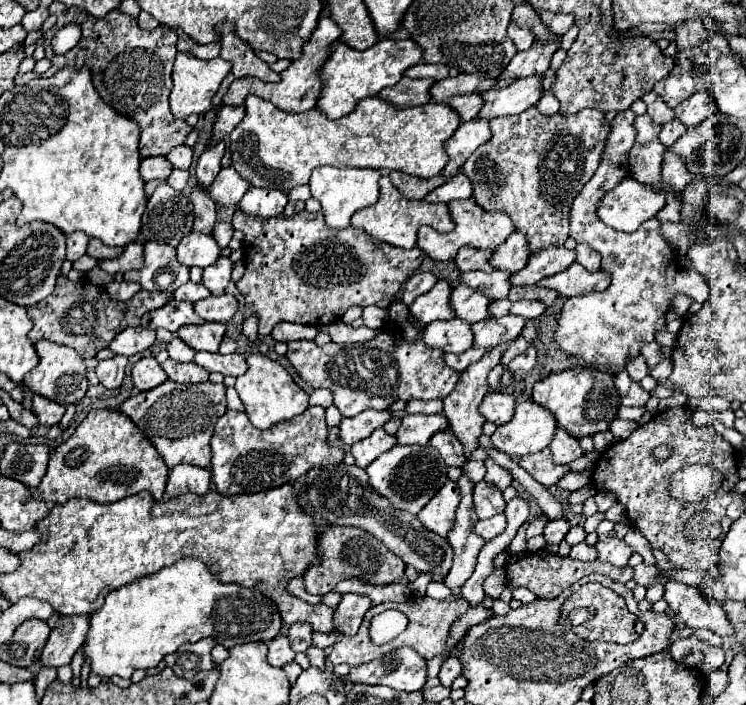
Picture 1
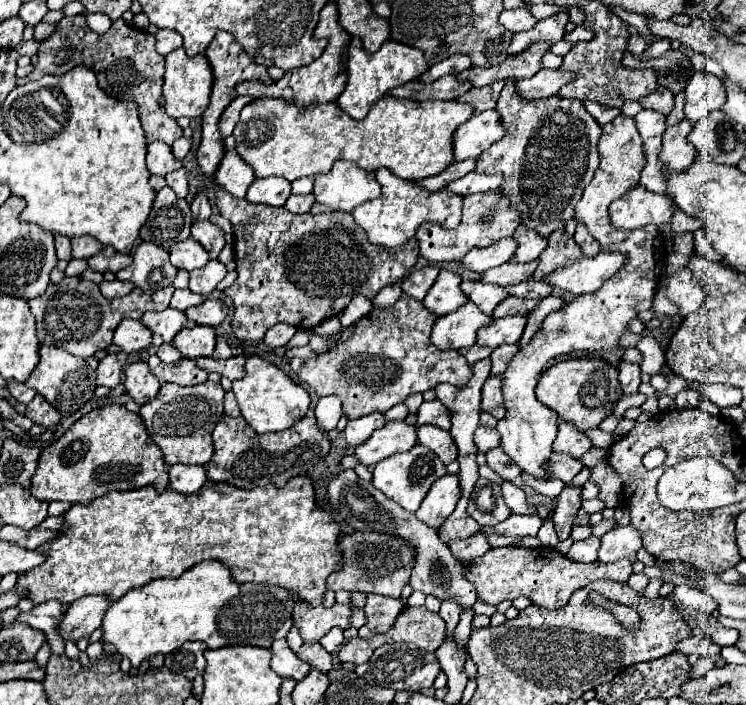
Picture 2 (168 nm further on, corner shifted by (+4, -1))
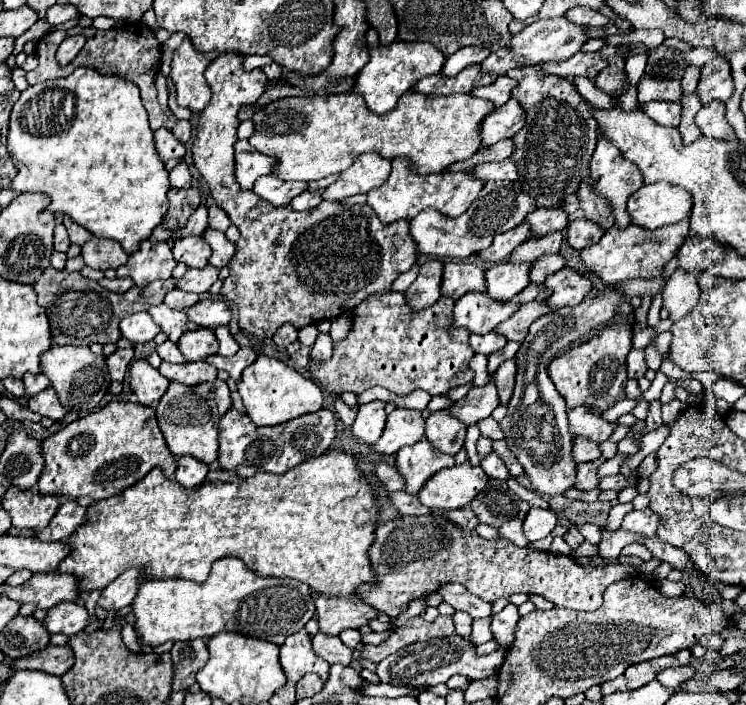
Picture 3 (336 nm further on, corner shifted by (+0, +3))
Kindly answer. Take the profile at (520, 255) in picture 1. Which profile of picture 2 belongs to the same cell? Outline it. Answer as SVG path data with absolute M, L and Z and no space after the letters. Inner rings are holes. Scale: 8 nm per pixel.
M520 224L514 232L514 240L518 242L518 250L516 250L512 260L518 264L526 264L526 262L536 260L544 252L548 238L538 234L538 232L532 232L524 224Z

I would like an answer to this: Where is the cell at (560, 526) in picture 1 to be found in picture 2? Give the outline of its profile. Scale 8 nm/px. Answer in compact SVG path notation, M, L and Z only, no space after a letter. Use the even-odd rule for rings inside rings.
M566 484L564 490L562 490L562 494L558 496L558 504L556 504L556 510L552 514L558 540L566 540L570 536L576 512L582 506L580 492L582 492L582 486L568 486Z

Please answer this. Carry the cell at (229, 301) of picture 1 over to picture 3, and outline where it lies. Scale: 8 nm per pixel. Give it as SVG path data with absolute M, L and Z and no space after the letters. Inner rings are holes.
M204 298L192 308L188 308L186 314L192 322L206 328L216 328L230 322L230 308L220 298Z

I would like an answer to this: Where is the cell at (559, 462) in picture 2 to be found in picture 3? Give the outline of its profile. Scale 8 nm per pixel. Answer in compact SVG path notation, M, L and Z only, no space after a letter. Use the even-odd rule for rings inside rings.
M574 438L574 444L572 444L572 460L574 460L576 464L590 462L590 460L596 460L596 458L600 458L600 448L598 448L598 444L588 442L588 440L578 440L578 438Z

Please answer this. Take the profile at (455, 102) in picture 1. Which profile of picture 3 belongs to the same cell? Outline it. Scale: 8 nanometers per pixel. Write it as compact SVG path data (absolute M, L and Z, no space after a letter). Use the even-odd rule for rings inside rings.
M500 76L490 86L474 88L470 94L472 96L478 96L478 98L484 98L484 100L490 100L498 108L498 106L502 106L502 104L506 104L510 100L510 90L514 88L514 84L516 84L514 78Z

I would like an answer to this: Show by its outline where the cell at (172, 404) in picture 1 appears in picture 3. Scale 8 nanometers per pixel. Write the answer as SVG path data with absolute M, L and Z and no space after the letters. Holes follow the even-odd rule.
M224 380L204 382L198 386L170 382L166 394L160 398L156 406L156 420L170 452L176 458L188 454L204 464L214 462L218 458L218 422L230 406L232 406L230 390Z

